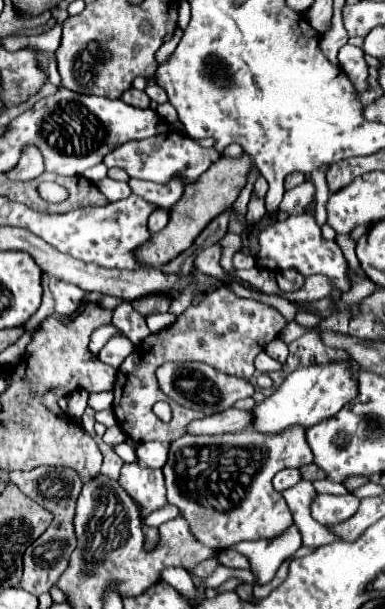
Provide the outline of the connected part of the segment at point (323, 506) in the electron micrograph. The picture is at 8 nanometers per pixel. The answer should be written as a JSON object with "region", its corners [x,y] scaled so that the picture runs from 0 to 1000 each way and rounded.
{"region":[[[818,811],[808,824],[808,847],[834,860],[855,864],[886,854],[912,851],[917,841],[932,834],[932,818],[896,811],[896,814],[860,814],[860,811]]]}

